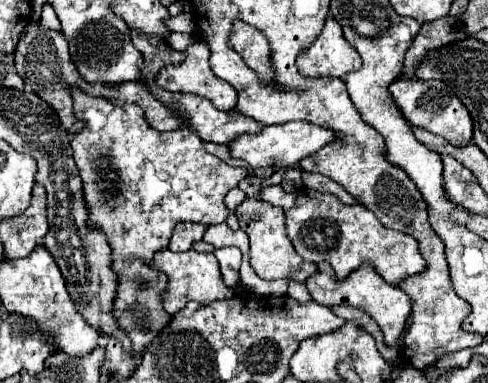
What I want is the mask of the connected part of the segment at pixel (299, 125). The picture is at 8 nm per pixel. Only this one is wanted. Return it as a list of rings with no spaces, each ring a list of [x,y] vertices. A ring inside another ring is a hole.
[[[290,121],[290,123],[282,123],[282,125],[266,125],[266,127],[262,127],[262,133],[256,133],[256,135],[242,133],[242,137],[238,137],[238,141],[228,143],[228,149],[230,149],[232,157],[244,159],[254,169],[256,177],[268,179],[274,171],[298,163],[300,159],[312,155],[314,151],[322,149],[330,141],[334,141],[334,133],[330,129],[318,127],[308,121]]]

